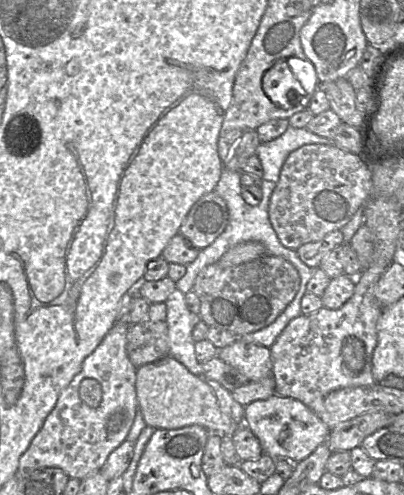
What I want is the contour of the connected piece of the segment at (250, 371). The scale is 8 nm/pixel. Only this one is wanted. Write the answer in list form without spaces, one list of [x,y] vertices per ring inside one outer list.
[[[237,339],[231,345],[218,350],[218,357],[236,368],[248,382],[257,382],[273,376],[271,352],[267,347]]]

